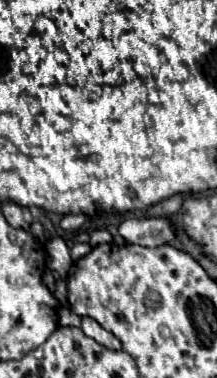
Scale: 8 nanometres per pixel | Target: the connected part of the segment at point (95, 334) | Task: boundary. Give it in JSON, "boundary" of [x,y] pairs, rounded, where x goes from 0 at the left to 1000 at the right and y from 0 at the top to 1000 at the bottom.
{"boundary":[[[382,841],[373,868],[382,868],[382,878],[392,878],[410,894],[429,894],[429,899],[456,905],[456,910],[475,910],[484,921],[502,921],[502,926],[558,926],[558,905],[548,905],[512,878],[475,873],[429,841]]]}

